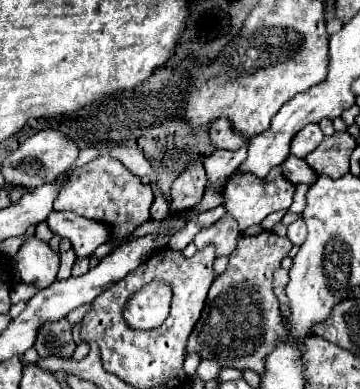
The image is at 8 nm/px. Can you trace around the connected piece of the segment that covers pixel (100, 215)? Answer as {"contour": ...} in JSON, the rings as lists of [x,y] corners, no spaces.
{"contour":[[[102,155],[86,163],[84,167],[72,169],[72,181],[60,189],[60,197],[54,201],[56,211],[72,211],[84,215],[86,219],[104,221],[112,229],[112,243],[124,241],[130,233],[150,221],[150,205],[154,201],[150,185],[144,185],[140,177],[130,173],[120,161],[112,159],[110,155]]]}

